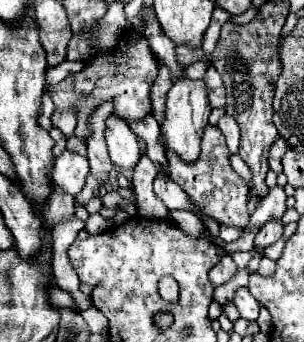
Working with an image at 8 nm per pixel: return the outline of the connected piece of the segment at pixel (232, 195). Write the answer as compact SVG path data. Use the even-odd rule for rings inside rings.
M209 126L205 130L203 140L201 140L201 156L199 156L197 164L181 164L181 160L177 160L177 156L169 156L169 152L167 152L167 158L171 164L171 170L169 170L171 180L177 182L189 194L193 204L203 214L211 216L213 220L217 220L219 224L225 224L225 226L245 228L249 224L249 210L247 210L249 188L237 176L237 172L231 168L225 138L217 126Z

